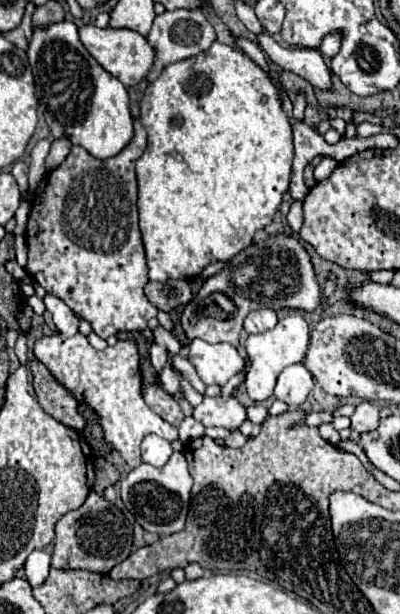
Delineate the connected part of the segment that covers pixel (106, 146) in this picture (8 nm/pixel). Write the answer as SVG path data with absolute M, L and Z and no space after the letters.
M63 21L49 25L47 29L35 29L33 39L27 49L29 65L35 75L35 95L39 95L39 105L43 107L43 117L55 139L67 137L73 145L83 147L97 159L115 157L133 139L133 117L129 111L129 93L121 81L109 75L83 47L77 35L77 25Z

